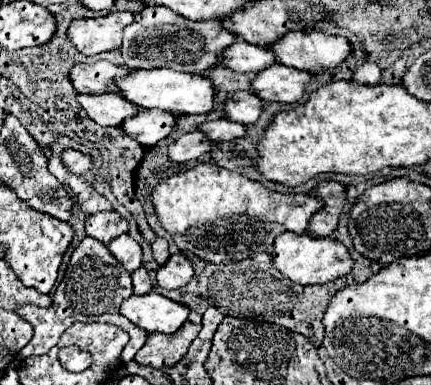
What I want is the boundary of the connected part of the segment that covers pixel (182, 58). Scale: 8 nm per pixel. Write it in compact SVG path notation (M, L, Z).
M147 5L143 11L135 13L135 21L125 29L121 53L125 65L129 69L155 69L155 67L169 67L175 71L203 75L217 65L221 51L235 41L235 35L221 27L217 19L207 21L191 21L183 19L171 9L161 5Z

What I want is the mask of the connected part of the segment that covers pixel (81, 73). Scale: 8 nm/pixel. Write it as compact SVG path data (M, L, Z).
M97 61L91 65L77 63L69 69L69 77L77 93L115 93L117 85L113 79L123 75L127 75L127 69L117 67L109 61Z

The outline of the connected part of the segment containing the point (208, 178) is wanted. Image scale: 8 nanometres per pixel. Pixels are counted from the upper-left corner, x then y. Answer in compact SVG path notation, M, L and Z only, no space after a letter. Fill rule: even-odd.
M199 163L183 173L163 179L151 191L151 203L161 227L173 237L179 251L195 253L203 261L213 263L225 261L225 251L229 251L227 261L241 261L247 259L249 253L265 251L265 247L271 245L283 231L303 233L311 215L321 207L321 201L313 195L283 195L263 187L263 183L259 181L251 181L239 173L211 163ZM211 209L217 211L217 217L213 217L217 221L217 227L211 227ZM225 229L235 231L235 241L231 243L231 247L227 245Z

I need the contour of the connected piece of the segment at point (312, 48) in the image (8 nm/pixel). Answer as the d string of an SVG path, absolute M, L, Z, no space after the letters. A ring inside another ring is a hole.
M321 31L311 33L285 33L267 47L275 55L275 63L293 67L307 73L319 73L337 67L349 53L351 47L343 37L333 37Z

